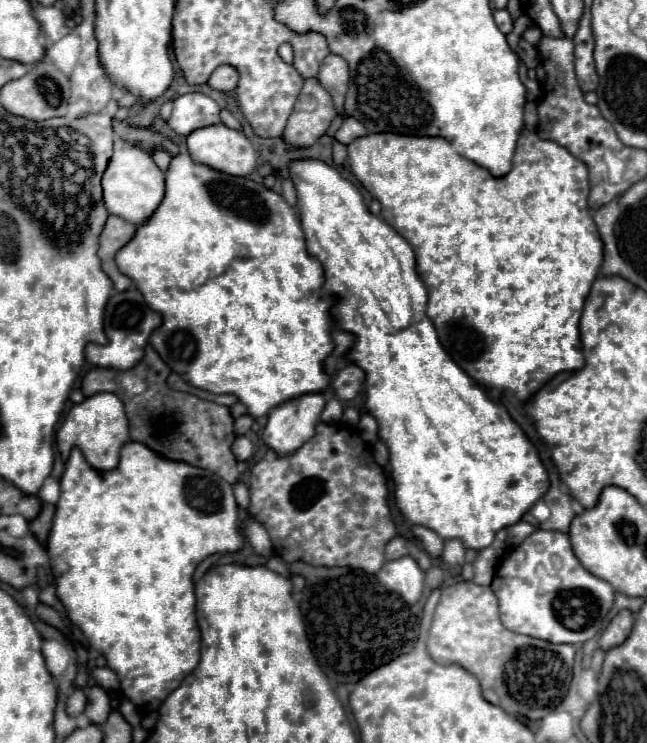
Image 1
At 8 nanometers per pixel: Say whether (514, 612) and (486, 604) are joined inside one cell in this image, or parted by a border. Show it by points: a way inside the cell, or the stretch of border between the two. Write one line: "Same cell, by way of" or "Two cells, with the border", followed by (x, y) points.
Two cells, with the border (490, 585), (492, 592), (494, 592), (498, 599), (499, 615), (502, 624), (508, 630), (516, 632), (516, 634), (532, 636), (532, 638), (543, 640)

